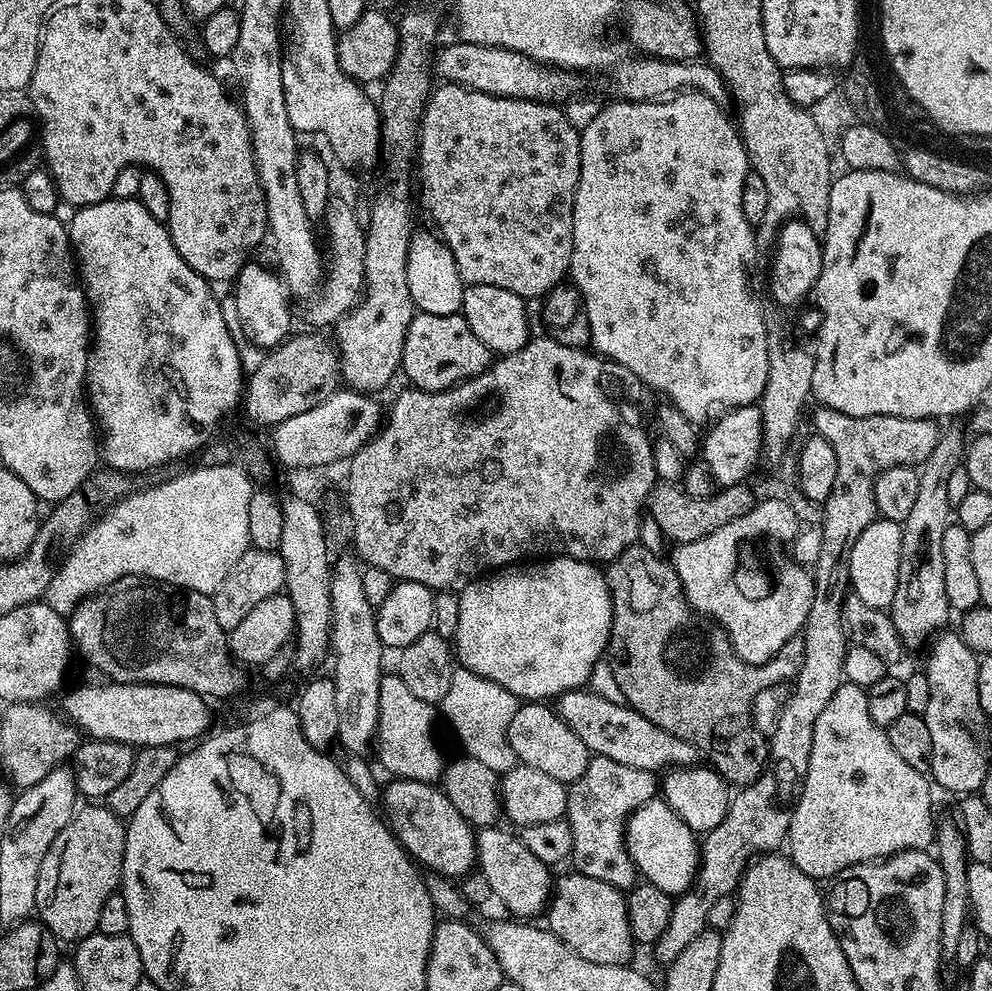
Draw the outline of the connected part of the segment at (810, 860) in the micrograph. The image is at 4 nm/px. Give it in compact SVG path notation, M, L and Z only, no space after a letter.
M842 683L838 686L838 690L834 690L834 698L830 698L830 702L826 702L822 714L818 714L818 722L814 722L814 742L810 742L810 766L806 770L804 789L790 818L790 830L786 841L787 855L794 862L794 866L798 866L798 870L802 870L802 874L812 877L817 882L824 882L827 876L839 877L841 872L855 864L870 864L889 856L895 856L897 852L927 849L934 840L932 792L934 793L934 788L929 777L923 772L914 770L914 766L909 766L907 762L902 762L902 758L898 758L898 754L894 754L894 746L890 746L887 731L879 728L874 722L874 718L870 718L867 691L856 684Z

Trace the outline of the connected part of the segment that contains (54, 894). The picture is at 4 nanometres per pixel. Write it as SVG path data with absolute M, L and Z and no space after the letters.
M107 806L88 807L92 808L81 807L73 815L72 821L58 834L58 838L54 838L50 850L46 850L46 858L42 858L42 870L38 870L38 920L60 942L79 942L91 936L98 926L98 917L106 898L110 898L110 894L117 891L122 884L120 875L124 865L125 821L114 815Z

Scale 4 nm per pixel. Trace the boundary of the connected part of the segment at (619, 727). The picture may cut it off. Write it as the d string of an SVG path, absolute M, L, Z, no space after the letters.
M575 688L569 692L563 692L561 696L555 697L554 711L562 718L562 722L566 722L566 726L570 726L570 730L574 730L574 734L578 734L578 738L582 738L582 742L586 742L592 756L605 756L614 762L622 762L622 766L634 766L634 770L646 770L653 774L663 773L673 766L691 768L697 763L698 750L690 742L670 734L670 730L662 730L662 726L654 726L650 718L642 718L638 710L629 708L627 704L607 701L606 698L600 697L598 693L591 690Z

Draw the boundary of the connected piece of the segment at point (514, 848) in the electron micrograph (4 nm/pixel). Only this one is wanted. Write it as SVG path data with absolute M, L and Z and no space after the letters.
M493 826L481 828L476 832L476 862L478 870L490 882L493 897L501 900L516 918L536 918L548 907L548 901L554 887L549 865L538 862L530 850L520 841L519 835L507 827Z

